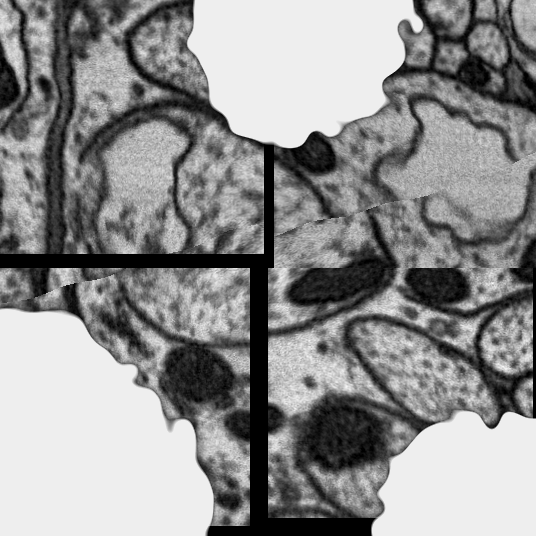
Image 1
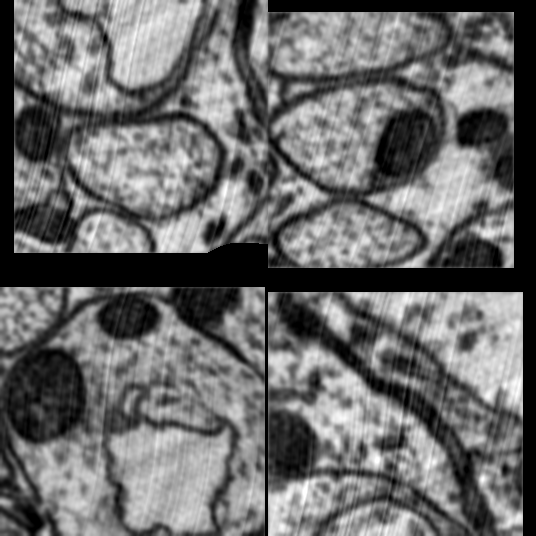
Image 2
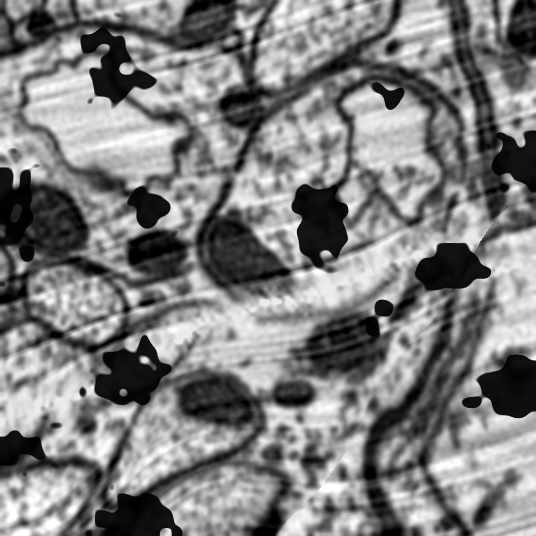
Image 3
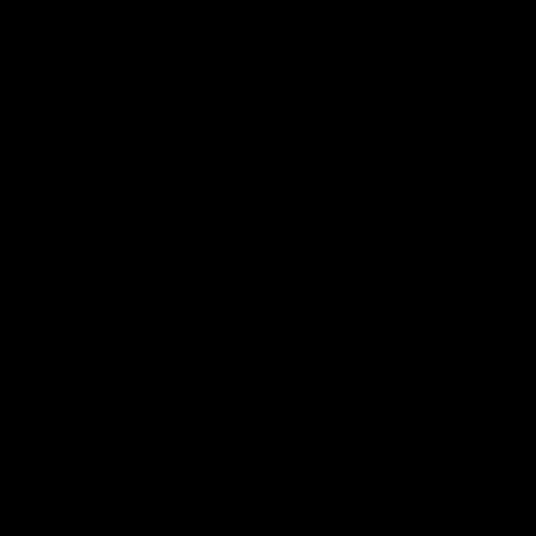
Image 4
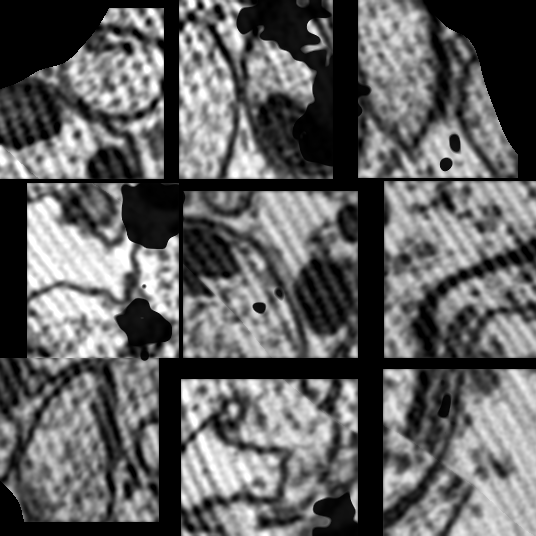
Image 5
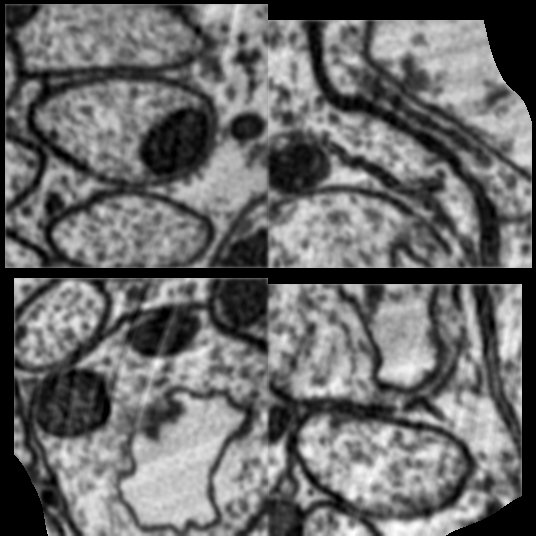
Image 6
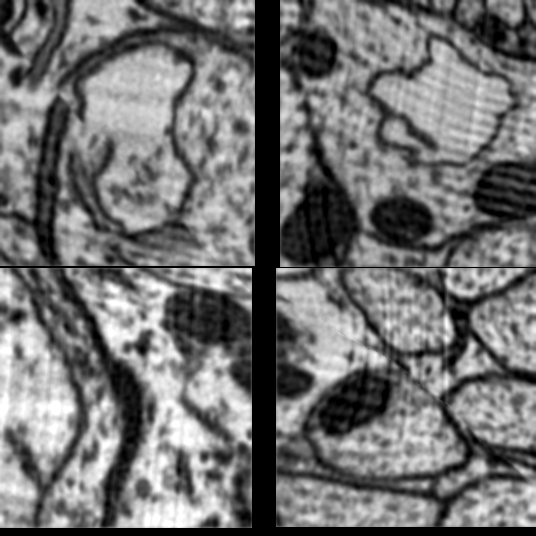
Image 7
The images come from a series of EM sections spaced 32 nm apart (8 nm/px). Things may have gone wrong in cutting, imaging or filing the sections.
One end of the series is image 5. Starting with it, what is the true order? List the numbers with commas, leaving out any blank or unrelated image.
5, 6, 3, 1, 7, 2

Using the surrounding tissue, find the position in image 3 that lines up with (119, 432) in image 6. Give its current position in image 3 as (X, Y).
(62, 174)

